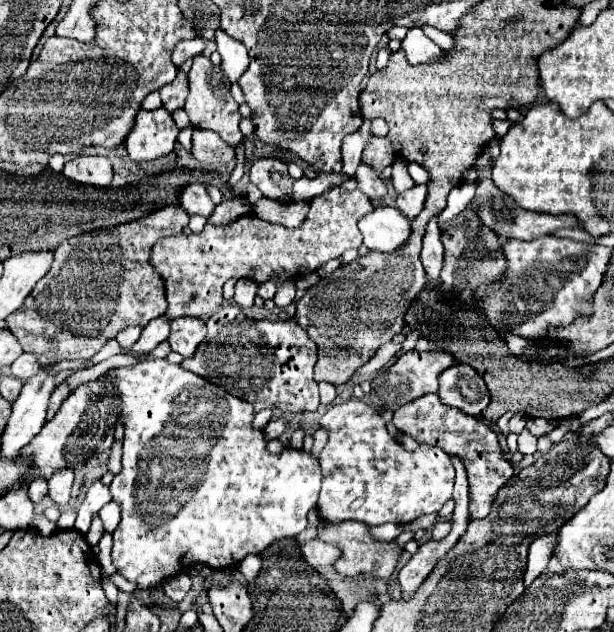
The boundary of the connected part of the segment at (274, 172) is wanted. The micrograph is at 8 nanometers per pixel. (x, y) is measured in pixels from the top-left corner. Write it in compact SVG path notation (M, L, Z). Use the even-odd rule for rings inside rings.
M257 159L251 167L251 183L259 187L263 197L287 203L293 199L293 179L287 165L279 159Z

